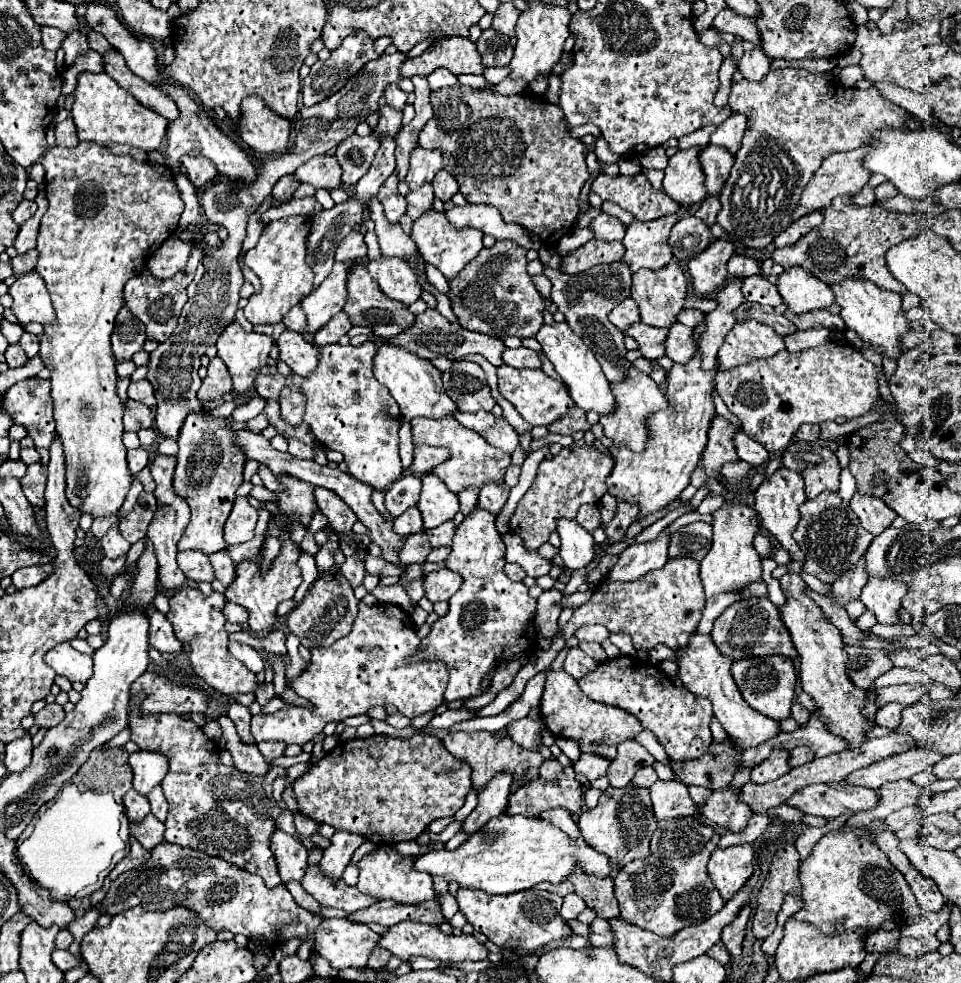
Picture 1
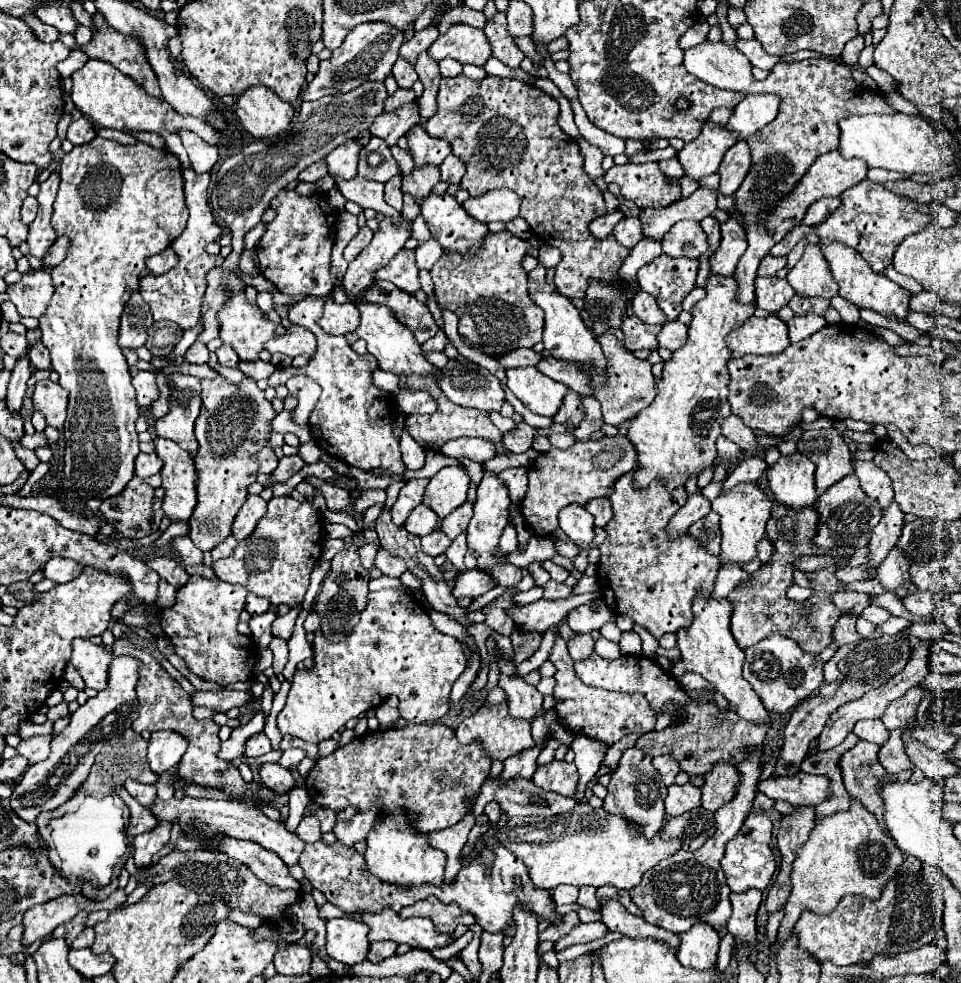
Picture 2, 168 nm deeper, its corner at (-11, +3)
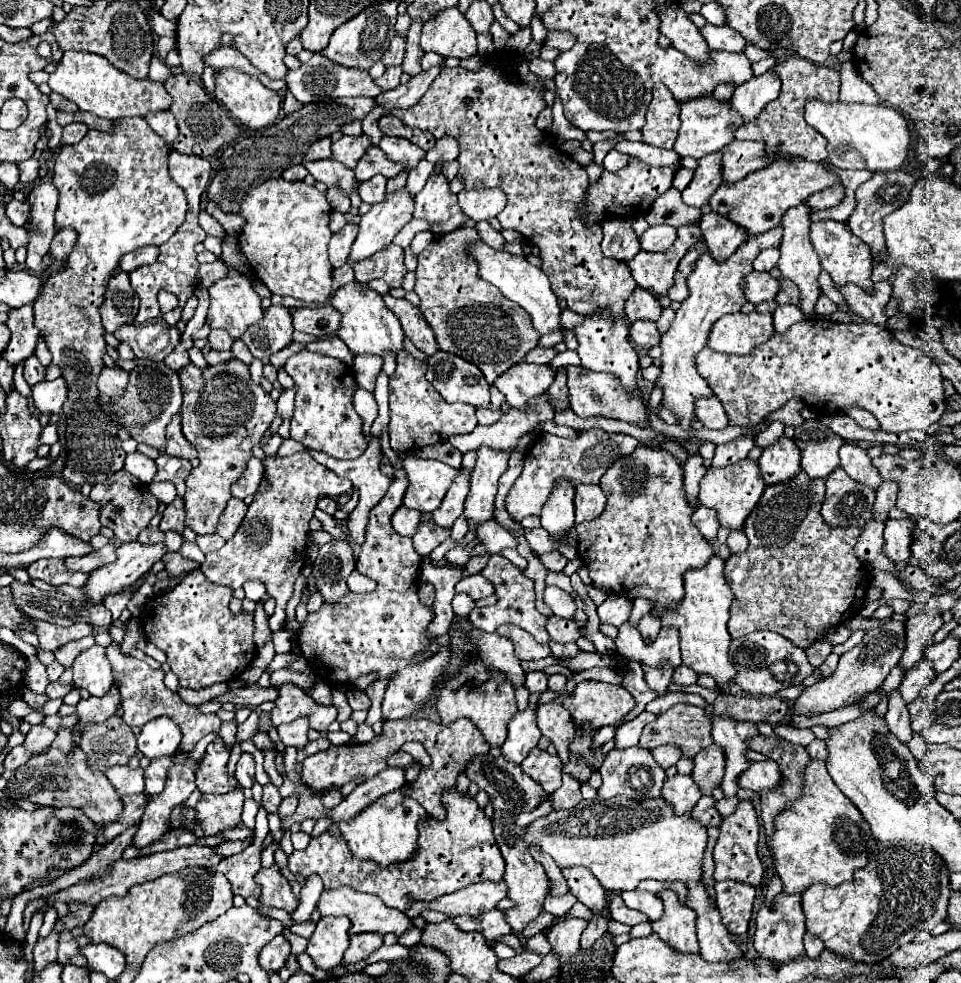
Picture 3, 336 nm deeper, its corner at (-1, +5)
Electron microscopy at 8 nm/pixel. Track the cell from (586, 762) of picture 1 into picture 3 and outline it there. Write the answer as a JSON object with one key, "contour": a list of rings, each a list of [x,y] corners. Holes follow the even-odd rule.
{"contour":[[[641,712],[637,718],[625,722],[623,726],[617,728],[617,734],[615,734],[615,746],[617,748],[627,748],[627,746],[635,746],[639,742],[639,736],[641,736],[641,730],[645,728],[645,724],[653,722],[657,716],[651,714],[651,712]]]}

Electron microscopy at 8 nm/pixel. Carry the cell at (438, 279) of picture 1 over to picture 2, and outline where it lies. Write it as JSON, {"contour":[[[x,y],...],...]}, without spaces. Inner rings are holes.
{"contour":[[[429,238],[427,242],[423,242],[423,244],[419,244],[419,246],[415,248],[417,266],[419,266],[419,268],[429,270],[429,266],[433,266],[433,264],[439,260],[439,256],[441,256],[441,254],[443,254],[441,244],[439,244],[435,238]]]}

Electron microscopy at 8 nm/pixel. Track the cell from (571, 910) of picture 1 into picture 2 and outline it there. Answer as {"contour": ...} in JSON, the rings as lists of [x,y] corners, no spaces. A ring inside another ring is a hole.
{"contour":[[[559,886],[559,888],[553,890],[553,902],[557,906],[575,904],[577,902],[577,894],[579,894],[579,888],[575,888],[575,886]]]}

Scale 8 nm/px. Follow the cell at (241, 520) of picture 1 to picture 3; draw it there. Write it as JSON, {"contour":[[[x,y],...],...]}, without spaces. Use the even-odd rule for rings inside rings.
{"contour":[[[231,498],[227,502],[227,508],[223,510],[221,518],[219,518],[219,524],[217,524],[217,534],[223,536],[225,540],[233,538],[233,534],[237,532],[237,528],[241,526],[243,518],[245,518],[245,512],[247,512],[247,504],[239,498]]]}

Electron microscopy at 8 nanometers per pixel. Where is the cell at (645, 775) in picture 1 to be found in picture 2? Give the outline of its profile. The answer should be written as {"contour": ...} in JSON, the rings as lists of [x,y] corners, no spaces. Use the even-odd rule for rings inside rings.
{"contour":[[[665,754],[665,756],[655,756],[655,758],[653,758],[653,766],[655,766],[657,772],[663,776],[665,786],[675,784],[675,776],[677,776],[677,772],[679,772],[681,768],[679,768],[679,762],[677,762],[673,756],[669,756],[669,754]]]}

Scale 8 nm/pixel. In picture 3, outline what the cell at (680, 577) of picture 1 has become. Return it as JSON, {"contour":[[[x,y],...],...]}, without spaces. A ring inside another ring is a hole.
{"contour":[[[637,446],[633,454],[619,458],[599,482],[607,496],[607,506],[599,518],[577,524],[579,532],[579,556],[589,568],[589,576],[595,588],[607,588],[611,594],[625,596],[627,600],[647,598],[651,600],[651,616],[659,618],[661,612],[673,612],[683,600],[683,574],[687,570],[703,568],[713,556],[713,546],[703,538],[703,534],[693,526],[693,508],[685,500],[683,492],[683,468],[677,464],[673,454],[661,448]]]}

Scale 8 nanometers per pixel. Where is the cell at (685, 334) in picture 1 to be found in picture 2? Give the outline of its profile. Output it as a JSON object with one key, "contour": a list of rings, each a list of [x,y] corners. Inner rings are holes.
{"contour":[[[673,320],[673,322],[667,322],[661,326],[661,332],[657,334],[657,342],[661,348],[667,348],[667,350],[675,350],[679,348],[679,344],[683,344],[683,340],[687,338],[687,326],[681,324],[679,320]]]}

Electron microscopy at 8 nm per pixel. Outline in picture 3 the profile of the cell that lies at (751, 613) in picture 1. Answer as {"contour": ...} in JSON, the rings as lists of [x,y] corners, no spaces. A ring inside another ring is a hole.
{"contour":[[[799,472],[789,482],[765,488],[743,528],[745,536],[749,538],[749,548],[743,554],[733,554],[725,562],[725,580],[735,596],[727,624],[731,638],[743,638],[755,630],[771,630],[805,650],[821,636],[823,630],[843,624],[845,620],[857,616],[863,608],[869,572],[853,552],[861,528],[827,526],[819,514],[823,498],[825,480],[811,480],[805,472]]]}

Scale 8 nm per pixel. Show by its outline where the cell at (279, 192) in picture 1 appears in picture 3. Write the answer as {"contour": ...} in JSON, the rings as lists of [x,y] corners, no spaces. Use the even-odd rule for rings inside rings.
{"contour":[[[323,138],[323,140],[317,140],[305,154],[303,162],[315,162],[315,160],[325,160],[331,156],[331,140],[329,138]]]}

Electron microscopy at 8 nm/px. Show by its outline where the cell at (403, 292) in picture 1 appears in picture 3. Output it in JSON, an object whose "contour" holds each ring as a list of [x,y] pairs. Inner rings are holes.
{"contour":[[[389,244],[385,250],[379,250],[367,260],[361,260],[353,266],[357,282],[369,282],[375,278],[383,278],[389,288],[399,288],[407,274],[403,264],[403,248]]]}

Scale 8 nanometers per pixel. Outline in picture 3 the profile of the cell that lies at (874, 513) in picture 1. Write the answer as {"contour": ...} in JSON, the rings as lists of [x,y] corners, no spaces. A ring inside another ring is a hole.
{"contour":[[[843,444],[839,448],[839,458],[841,458],[841,468],[857,482],[877,490],[881,486],[881,476],[877,468],[871,464],[871,458],[865,454],[861,446],[855,444]]]}

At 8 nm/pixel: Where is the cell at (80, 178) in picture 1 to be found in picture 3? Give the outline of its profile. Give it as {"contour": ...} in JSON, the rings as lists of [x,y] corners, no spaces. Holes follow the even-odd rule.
{"contour":[[[121,118],[115,132],[89,130],[81,142],[73,146],[61,146],[53,166],[53,184],[59,190],[55,226],[77,230],[77,242],[73,246],[73,252],[67,256],[65,266],[45,278],[43,292],[33,302],[33,308],[35,328],[39,328],[53,356],[53,364],[61,368],[61,376],[69,386],[69,394],[61,410],[61,416],[65,418],[65,466],[61,480],[73,488],[103,482],[123,468],[123,460],[127,456],[121,448],[121,438],[117,436],[119,426],[109,418],[109,414],[105,414],[97,394],[97,374],[105,368],[103,356],[107,352],[99,306],[105,300],[105,286],[117,272],[121,256],[141,246],[161,246],[185,220],[187,200],[183,190],[169,176],[167,156],[169,144],[165,144],[161,136],[149,130],[145,118]]]}

